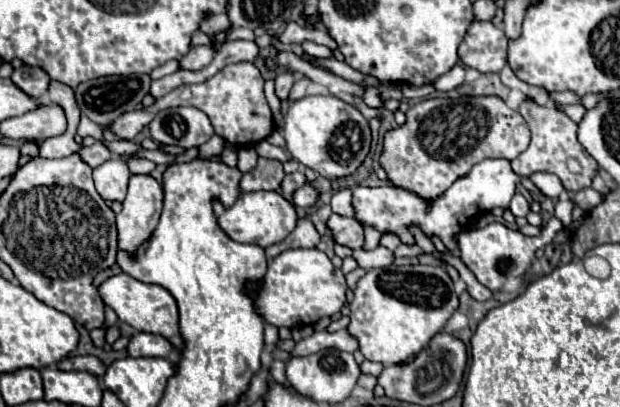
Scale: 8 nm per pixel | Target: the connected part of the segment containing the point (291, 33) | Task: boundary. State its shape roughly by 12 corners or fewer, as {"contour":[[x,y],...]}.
{"contour":[[294,21],[278,35],[280,43],[316,41],[338,49],[324,29],[300,27]]}

